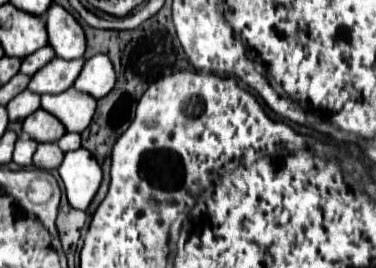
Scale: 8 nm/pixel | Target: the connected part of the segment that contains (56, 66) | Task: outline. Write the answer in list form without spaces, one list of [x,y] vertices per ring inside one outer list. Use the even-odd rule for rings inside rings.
[[[54,58],[38,74],[32,76],[28,90],[36,94],[60,94],[74,84],[82,66],[84,66],[84,58],[80,60]]]

